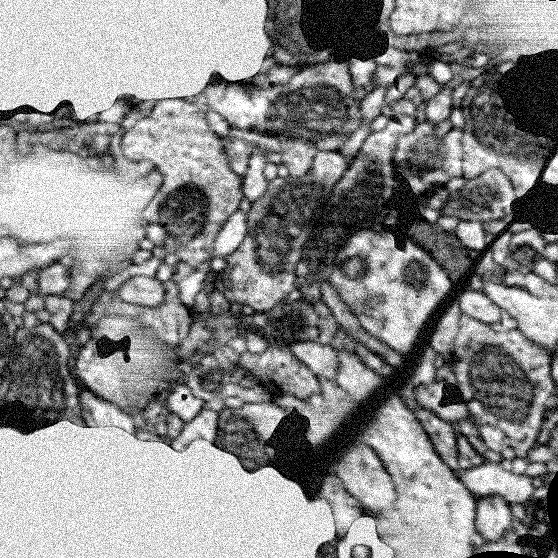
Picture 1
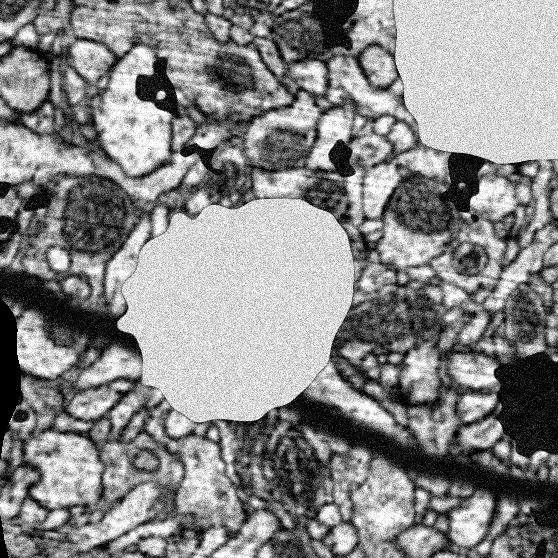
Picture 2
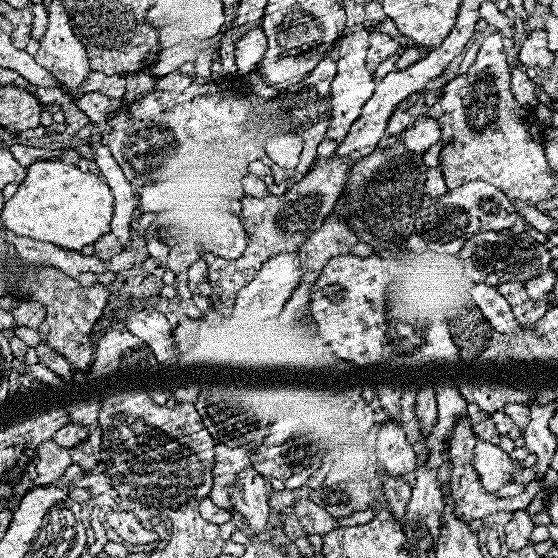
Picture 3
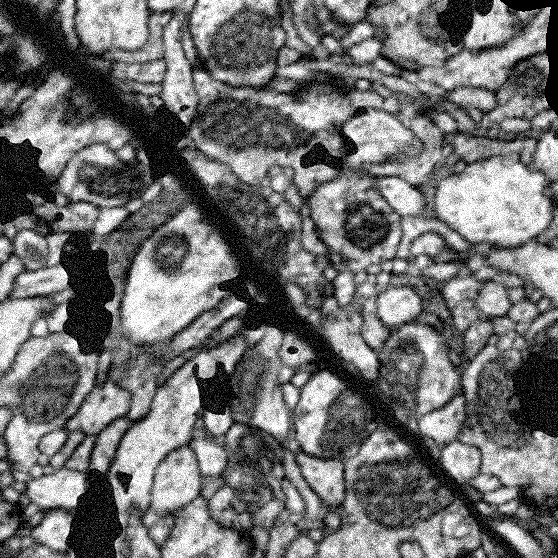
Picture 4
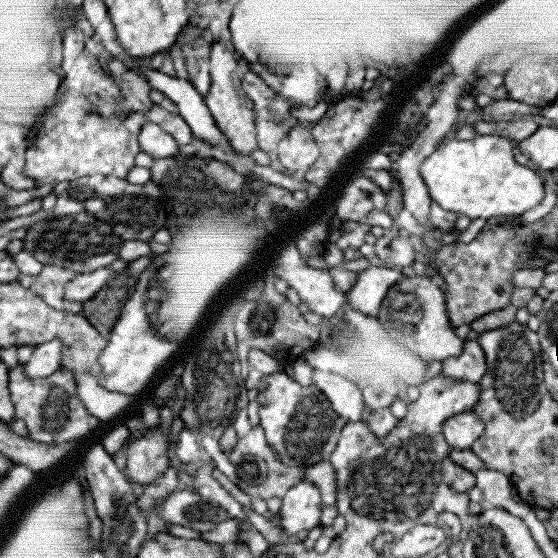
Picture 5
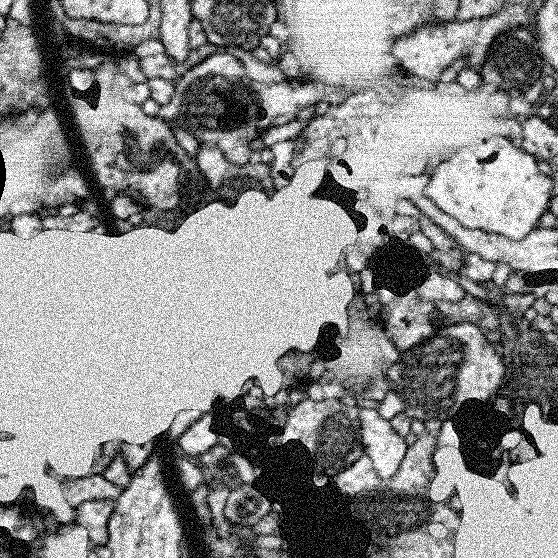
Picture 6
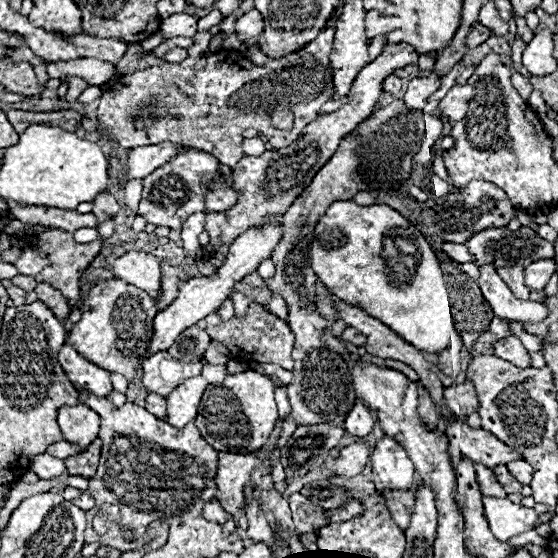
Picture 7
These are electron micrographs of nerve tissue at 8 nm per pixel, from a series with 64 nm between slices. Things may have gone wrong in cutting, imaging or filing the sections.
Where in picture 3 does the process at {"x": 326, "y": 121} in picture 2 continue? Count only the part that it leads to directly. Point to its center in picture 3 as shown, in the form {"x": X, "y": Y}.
{"x": 262, "y": 299}

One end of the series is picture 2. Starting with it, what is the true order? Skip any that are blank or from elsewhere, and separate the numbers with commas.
2, 5, 3, 7, 4, 1, 6

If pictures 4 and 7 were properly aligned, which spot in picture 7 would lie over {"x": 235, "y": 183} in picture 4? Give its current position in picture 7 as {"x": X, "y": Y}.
{"x": 298, "y": 144}

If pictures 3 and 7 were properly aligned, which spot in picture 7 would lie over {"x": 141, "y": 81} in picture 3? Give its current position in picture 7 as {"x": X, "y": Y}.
{"x": 137, "y": 50}

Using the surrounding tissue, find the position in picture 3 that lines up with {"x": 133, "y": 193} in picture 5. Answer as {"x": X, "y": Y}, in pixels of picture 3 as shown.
{"x": 441, "y": 201}

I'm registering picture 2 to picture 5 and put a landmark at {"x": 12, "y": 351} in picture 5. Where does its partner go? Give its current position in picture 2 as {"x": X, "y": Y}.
{"x": 419, "y": 503}

